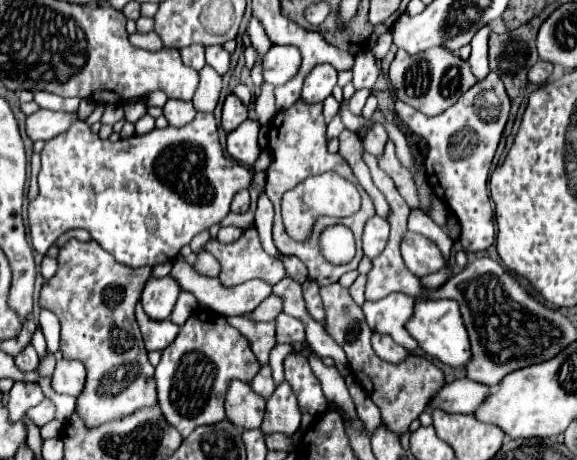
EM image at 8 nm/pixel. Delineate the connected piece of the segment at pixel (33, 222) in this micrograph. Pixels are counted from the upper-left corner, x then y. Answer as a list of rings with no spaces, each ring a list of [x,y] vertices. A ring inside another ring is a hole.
[[[198,113],[194,121],[184,127],[154,127],[144,135],[118,139],[116,143],[100,139],[84,121],[76,119],[68,131],[46,141],[42,149],[42,169],[38,173],[40,193],[28,205],[30,239],[40,255],[56,243],[60,235],[70,229],[86,229],[92,239],[122,265],[154,267],[172,261],[178,251],[202,229],[210,229],[230,213],[232,195],[248,189],[252,171],[230,159],[218,141],[216,121],[212,113]]]

